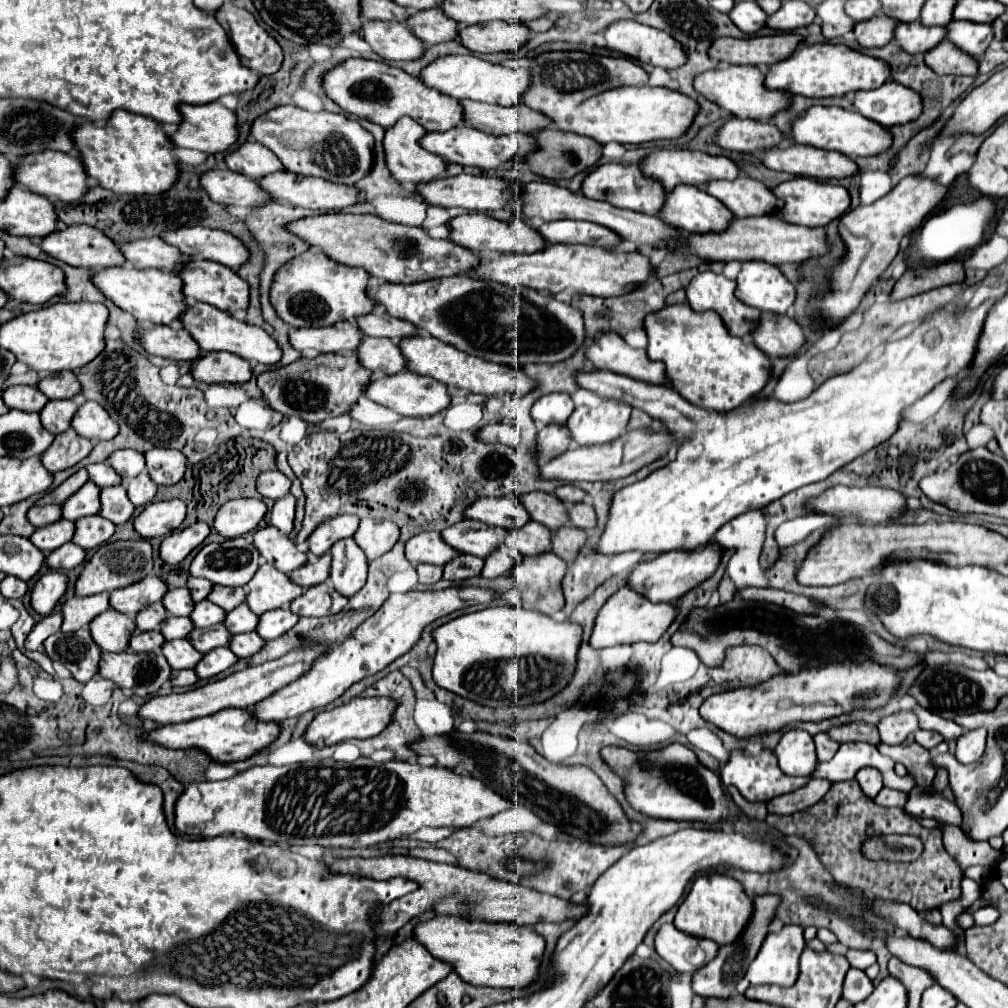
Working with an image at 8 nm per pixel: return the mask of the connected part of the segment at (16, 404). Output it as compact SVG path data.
M16 385L16 387L10 387L4 391L4 403L8 403L10 409L40 413L48 401L50 399L38 387Z

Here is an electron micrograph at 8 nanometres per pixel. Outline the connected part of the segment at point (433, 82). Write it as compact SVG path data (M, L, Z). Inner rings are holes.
M446 55L438 57L432 65L422 69L420 79L432 87L438 89L444 95L456 97L456 99L472 99L472 101L484 101L494 105L512 107L522 103L524 93L528 91L532 83L532 75L528 69L508 69L502 65L494 65L488 61L482 61L474 55Z

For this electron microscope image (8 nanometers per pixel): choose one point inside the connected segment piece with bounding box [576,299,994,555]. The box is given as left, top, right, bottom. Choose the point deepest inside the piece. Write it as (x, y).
(728, 463)

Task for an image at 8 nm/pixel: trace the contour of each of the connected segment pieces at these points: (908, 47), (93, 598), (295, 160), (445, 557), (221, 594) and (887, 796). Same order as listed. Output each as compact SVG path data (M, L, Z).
M920 21L900 23L896 27L896 41L908 53L928 53L942 41L946 41L948 29L946 27L926 27Z
M110 593L104 595L90 595L90 597L74 597L68 599L62 607L64 623L62 631L72 633L86 627L94 617L110 609Z
M294 105L274 107L252 125L252 137L266 145L292 173L324 177L334 183L354 185L372 169L374 137L358 123L338 113L312 113Z
M424 531L416 537L412 537L406 543L406 559L412 565L420 565L420 563L430 563L430 565L440 565L444 567L446 563L450 563L454 557L458 557L460 553L456 549L452 549L440 533L432 533L432 531Z
M214 585L212 589L212 595L208 597L212 603L220 605L222 609L226 611L232 611L236 609L240 603L244 603L246 599L246 589L244 587L220 587L220 585Z
M884 787L874 801L876 801L878 805L882 805L882 807L904 807L906 801L908 801L908 793L902 793L902 791Z

